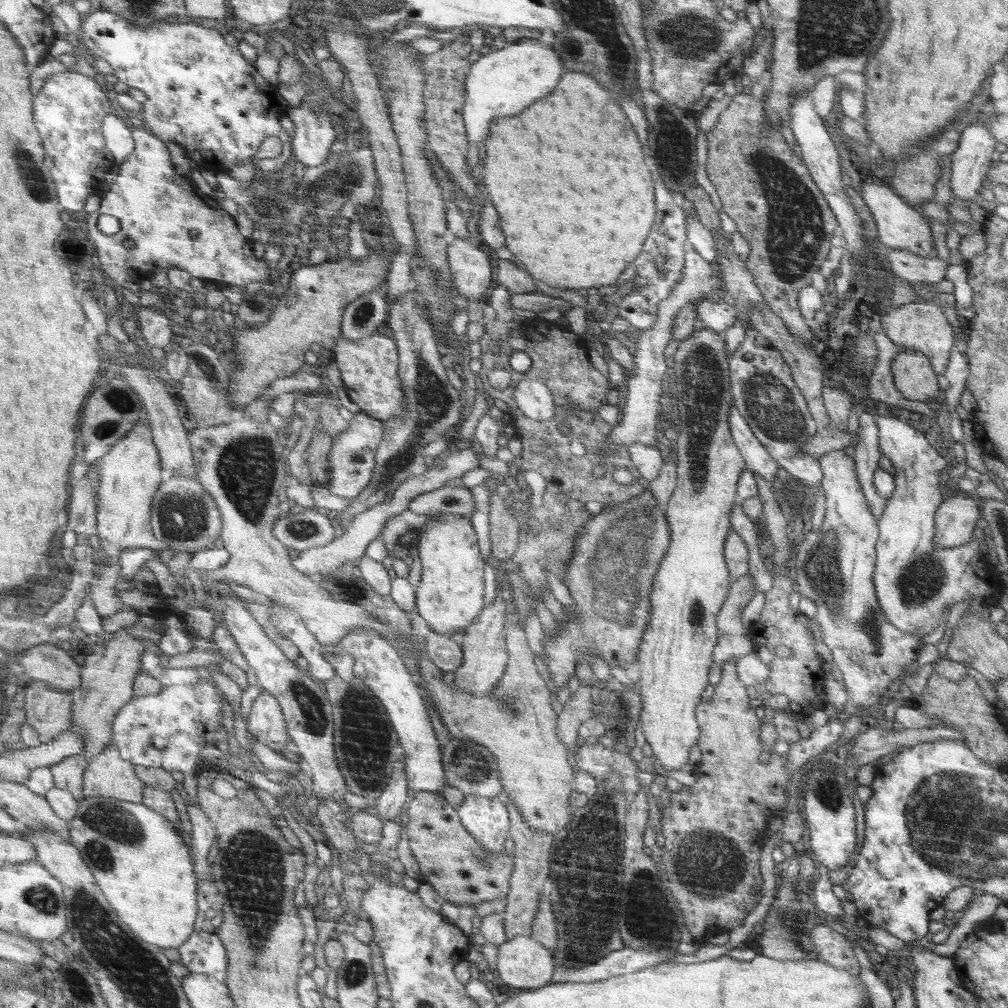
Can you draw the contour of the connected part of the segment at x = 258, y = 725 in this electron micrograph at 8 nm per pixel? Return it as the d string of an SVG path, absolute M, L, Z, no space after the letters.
M262 689L253 702L247 730L262 744L281 753L292 746L292 737L289 735L288 725L284 717L284 710L280 702L272 693Z

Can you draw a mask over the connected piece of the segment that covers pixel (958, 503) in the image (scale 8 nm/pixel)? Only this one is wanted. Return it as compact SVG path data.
M956 490L953 496L945 498L936 512L936 542L938 548L957 547L974 538L976 526L982 524L980 500L971 494Z

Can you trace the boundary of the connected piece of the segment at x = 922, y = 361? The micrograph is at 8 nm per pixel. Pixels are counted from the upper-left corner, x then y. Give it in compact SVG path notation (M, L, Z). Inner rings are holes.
M902 348L892 358L890 368L896 389L905 399L928 403L928 398L940 392L932 362L921 352Z

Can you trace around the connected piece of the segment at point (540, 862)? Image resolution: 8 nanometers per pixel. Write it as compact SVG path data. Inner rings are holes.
M505 802L509 811L509 820L512 822L512 829L509 831L513 838L514 850L514 873L512 875L512 887L506 897L508 904L504 911L504 928L507 939L515 938L519 935L531 937L531 928L534 923L536 913L538 913L538 897L544 888L546 876L550 872L548 868L549 852L553 843L553 835L550 832L538 832L530 828L522 818L520 811L513 802Z

